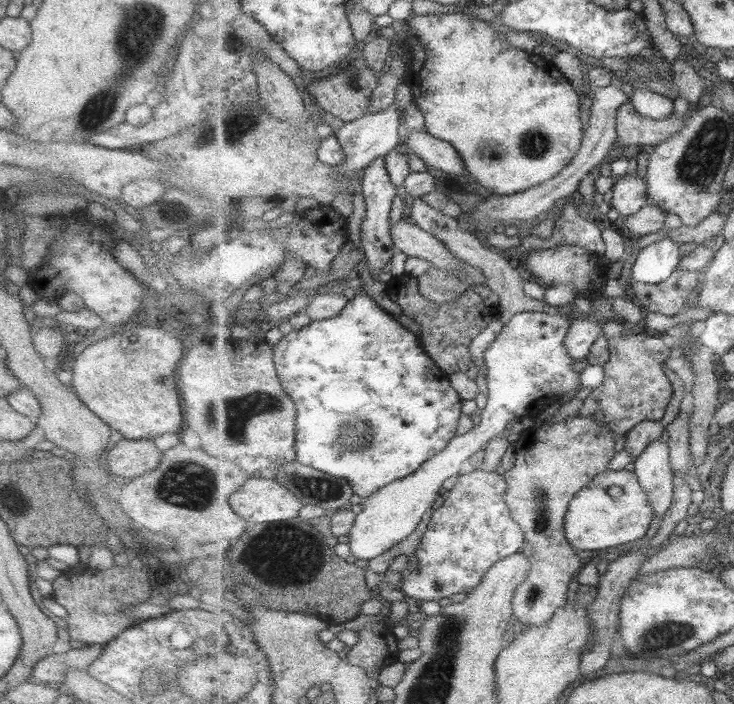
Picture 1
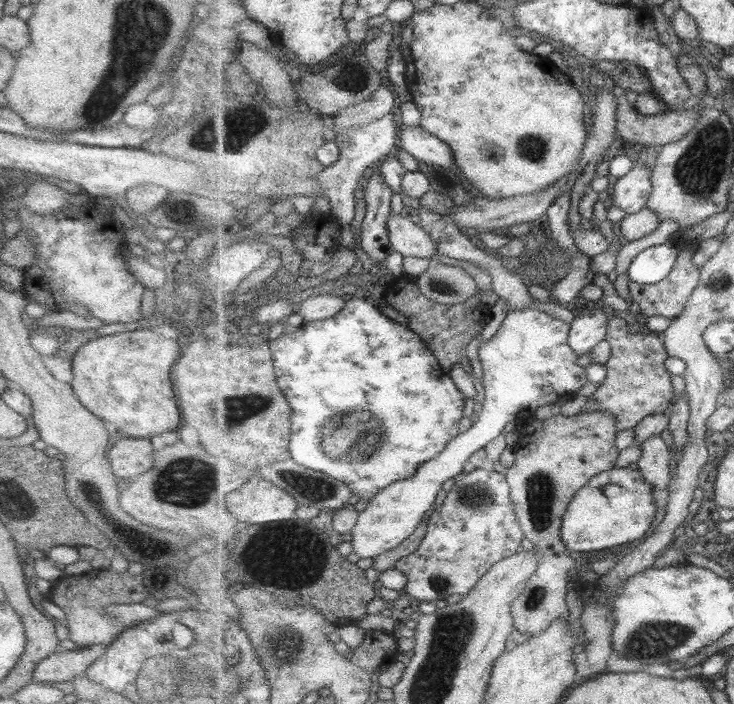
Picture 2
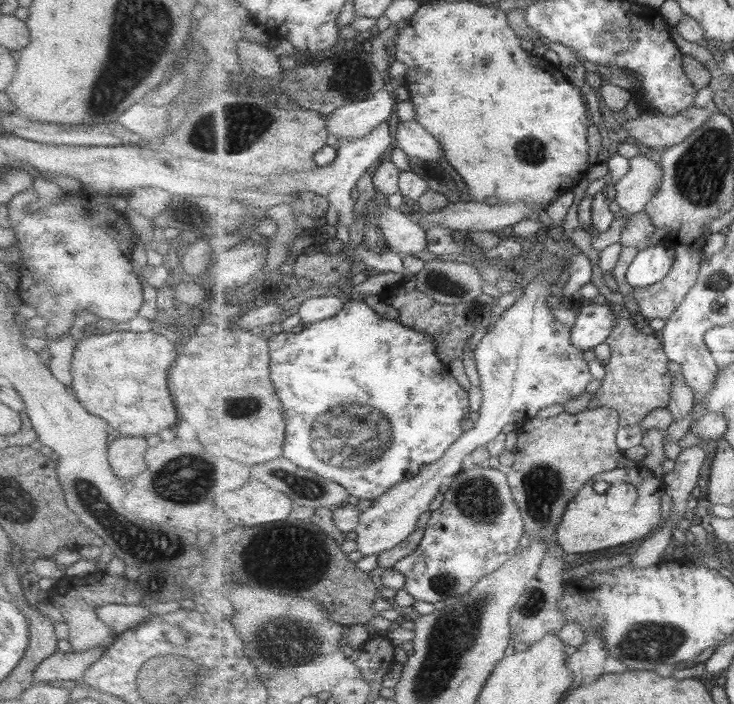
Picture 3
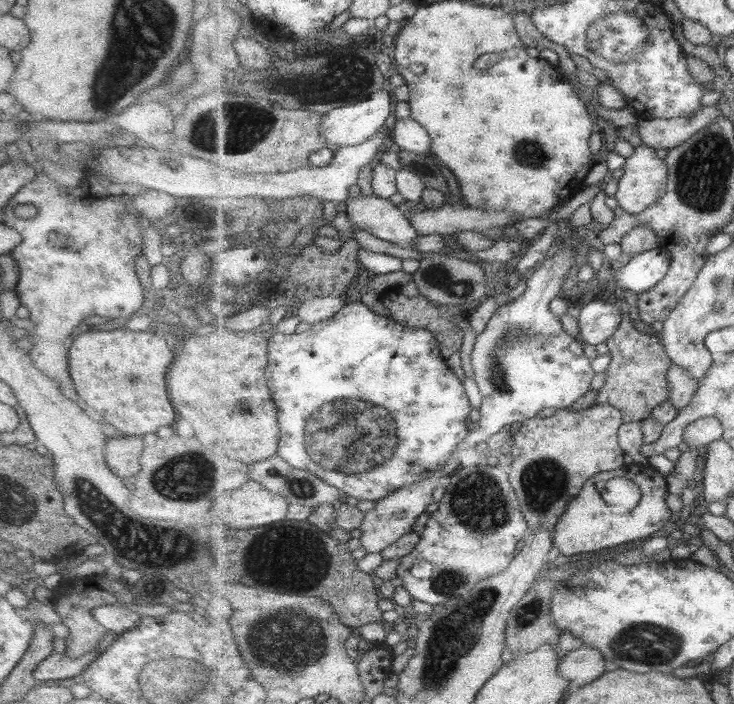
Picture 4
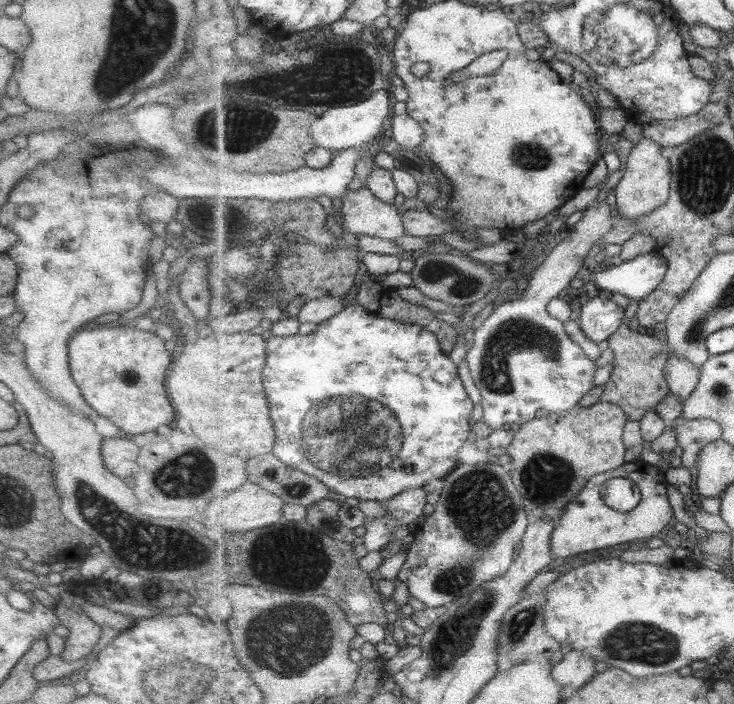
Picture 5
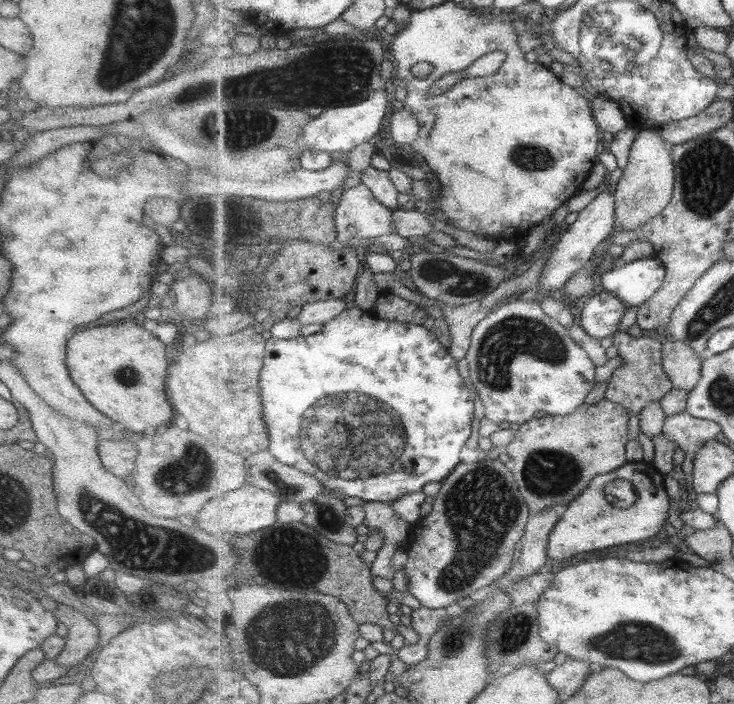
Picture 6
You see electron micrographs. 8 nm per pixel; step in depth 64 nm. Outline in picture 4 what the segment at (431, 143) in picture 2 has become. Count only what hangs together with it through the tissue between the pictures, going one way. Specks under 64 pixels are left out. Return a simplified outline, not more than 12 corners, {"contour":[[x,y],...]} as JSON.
{"contour":[[396,120],[393,142],[406,155],[431,151],[429,132]]}

